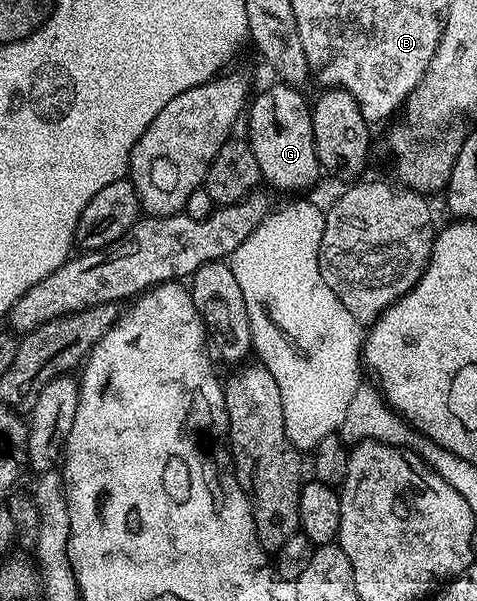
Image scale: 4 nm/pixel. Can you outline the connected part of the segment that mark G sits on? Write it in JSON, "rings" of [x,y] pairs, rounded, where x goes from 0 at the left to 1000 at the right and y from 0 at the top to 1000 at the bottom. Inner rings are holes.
{"rings":[[[587,135],[574,136],[574,145],[547,151],[528,160],[518,178],[518,198],[522,191],[522,225],[518,236],[522,246],[535,255],[535,268],[543,268],[547,296],[560,306],[583,311],[589,318],[631,318],[648,311],[671,291],[677,291],[673,270],[665,266],[660,255],[660,235],[656,233],[656,188],[650,166],[639,166],[629,158],[621,143]]]}

